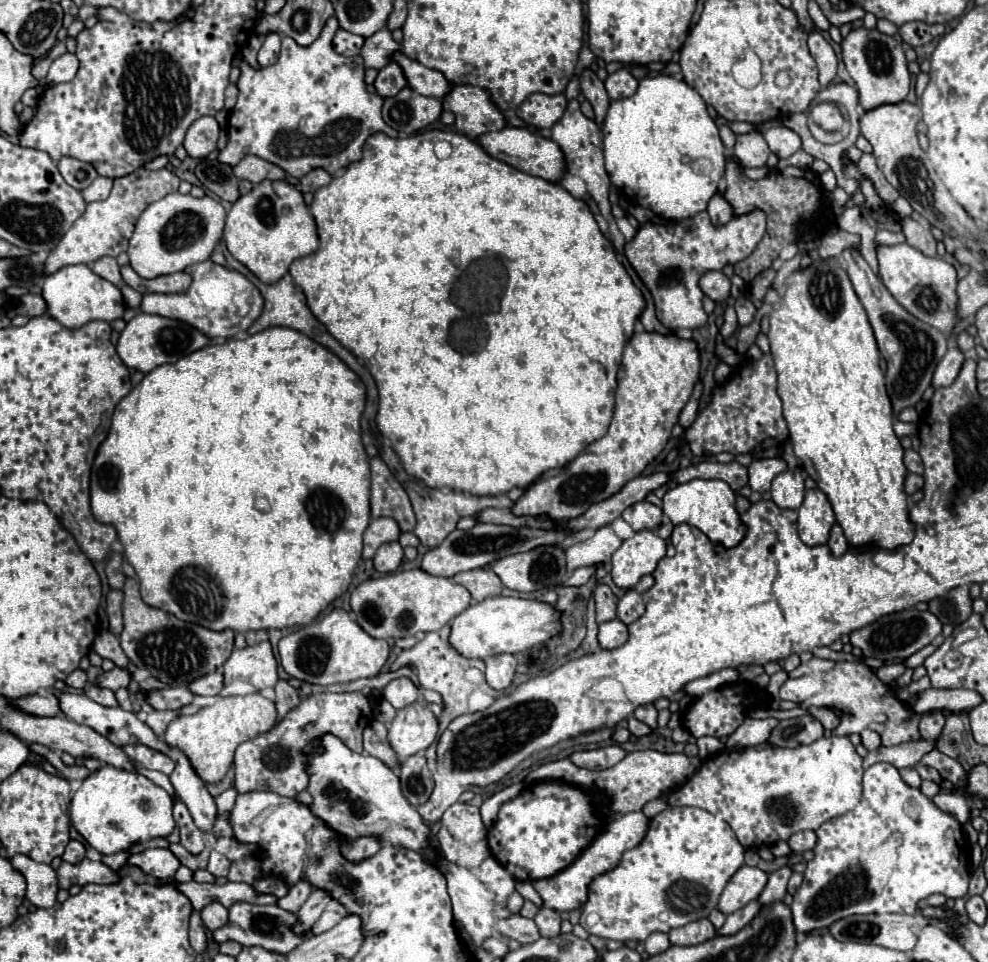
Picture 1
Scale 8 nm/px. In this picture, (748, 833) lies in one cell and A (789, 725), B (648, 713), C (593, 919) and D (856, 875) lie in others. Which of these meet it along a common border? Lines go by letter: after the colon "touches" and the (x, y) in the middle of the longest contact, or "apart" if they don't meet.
A: touches (795, 746)
B: apart
C: touches (715, 815)
D: touches (849, 810)

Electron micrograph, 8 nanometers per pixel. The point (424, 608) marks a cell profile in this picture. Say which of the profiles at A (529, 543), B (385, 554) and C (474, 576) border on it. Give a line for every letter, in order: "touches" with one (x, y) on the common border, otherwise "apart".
A: touches (434, 574)
B: touches (390, 572)
C: touches (464, 588)

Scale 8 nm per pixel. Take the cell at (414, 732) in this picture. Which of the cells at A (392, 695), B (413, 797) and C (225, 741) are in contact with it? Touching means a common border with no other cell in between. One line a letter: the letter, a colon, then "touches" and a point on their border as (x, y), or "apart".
A: touches (406, 706)
B: touches (415, 754)
C: apart

